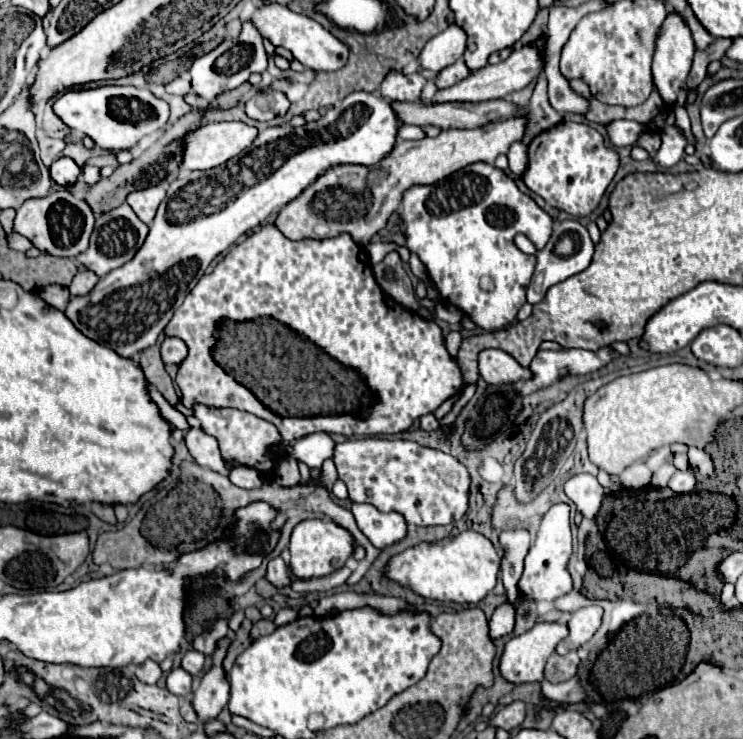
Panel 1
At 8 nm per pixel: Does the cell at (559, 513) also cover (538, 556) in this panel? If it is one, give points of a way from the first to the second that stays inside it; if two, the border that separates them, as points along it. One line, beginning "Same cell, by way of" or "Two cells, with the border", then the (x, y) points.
Same cell, by way of (551, 535)

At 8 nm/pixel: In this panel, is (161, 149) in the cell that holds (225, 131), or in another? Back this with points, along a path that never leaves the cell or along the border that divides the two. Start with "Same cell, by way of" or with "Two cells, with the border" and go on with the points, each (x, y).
Two cells, with the border (181, 172), (181, 165), (185, 152), (186, 134), (189, 134), (190, 132), (197, 130), (198, 128), (200, 128), (200, 126), (203, 126), (206, 123)

